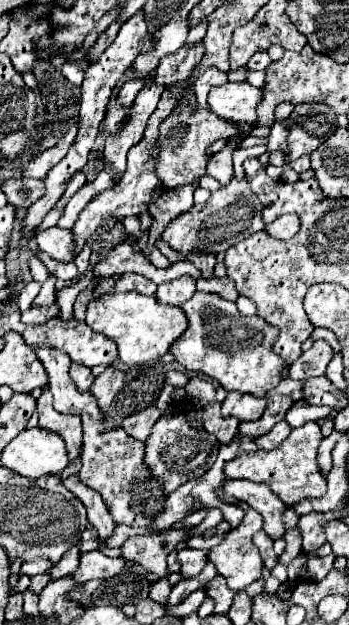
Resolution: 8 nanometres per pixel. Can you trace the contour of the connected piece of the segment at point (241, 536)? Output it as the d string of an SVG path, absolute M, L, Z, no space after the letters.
M249 508L249 510L245 510L245 518L239 524L239 528L231 530L219 546L209 550L209 562L215 564L217 572L227 580L227 586L235 592L243 592L249 584L253 584L255 580L259 580L263 576L263 560L259 556L257 546L251 542L251 536L259 530L261 530L261 514L253 508Z

